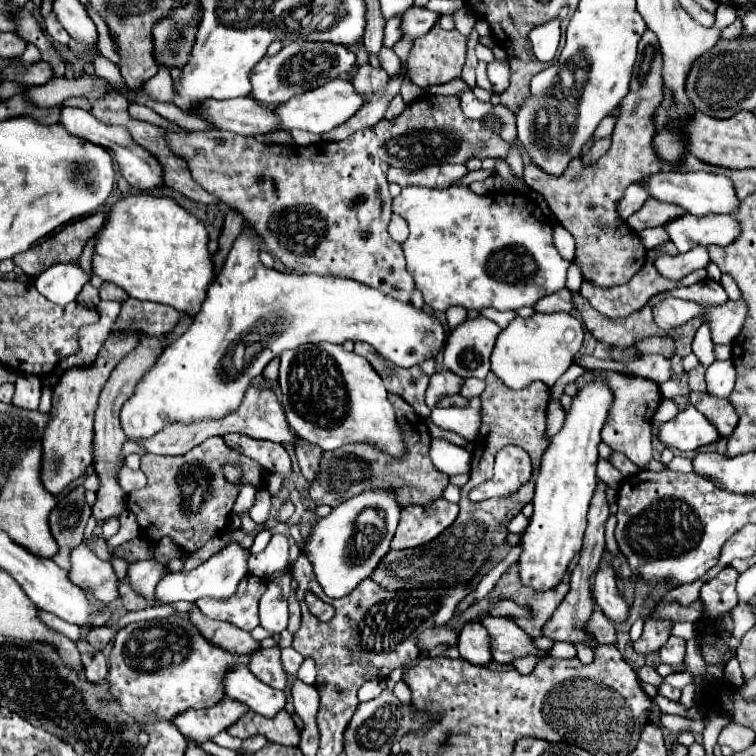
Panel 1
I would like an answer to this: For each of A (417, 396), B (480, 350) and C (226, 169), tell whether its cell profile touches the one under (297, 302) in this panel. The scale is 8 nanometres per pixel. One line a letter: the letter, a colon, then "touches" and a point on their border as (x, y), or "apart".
A: touches (383, 358)
B: touches (446, 341)
C: touches (353, 279)

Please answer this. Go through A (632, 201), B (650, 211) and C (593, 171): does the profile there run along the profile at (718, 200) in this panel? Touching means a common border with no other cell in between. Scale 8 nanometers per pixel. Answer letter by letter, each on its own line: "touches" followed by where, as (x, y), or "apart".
A: touches (647, 189)
B: touches (671, 203)
C: touches (653, 174)

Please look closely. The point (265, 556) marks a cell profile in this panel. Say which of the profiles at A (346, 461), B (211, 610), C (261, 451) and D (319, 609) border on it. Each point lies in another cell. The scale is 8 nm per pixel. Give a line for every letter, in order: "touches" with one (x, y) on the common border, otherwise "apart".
A: apart
B: touches (257, 577)
C: apart
D: apart

